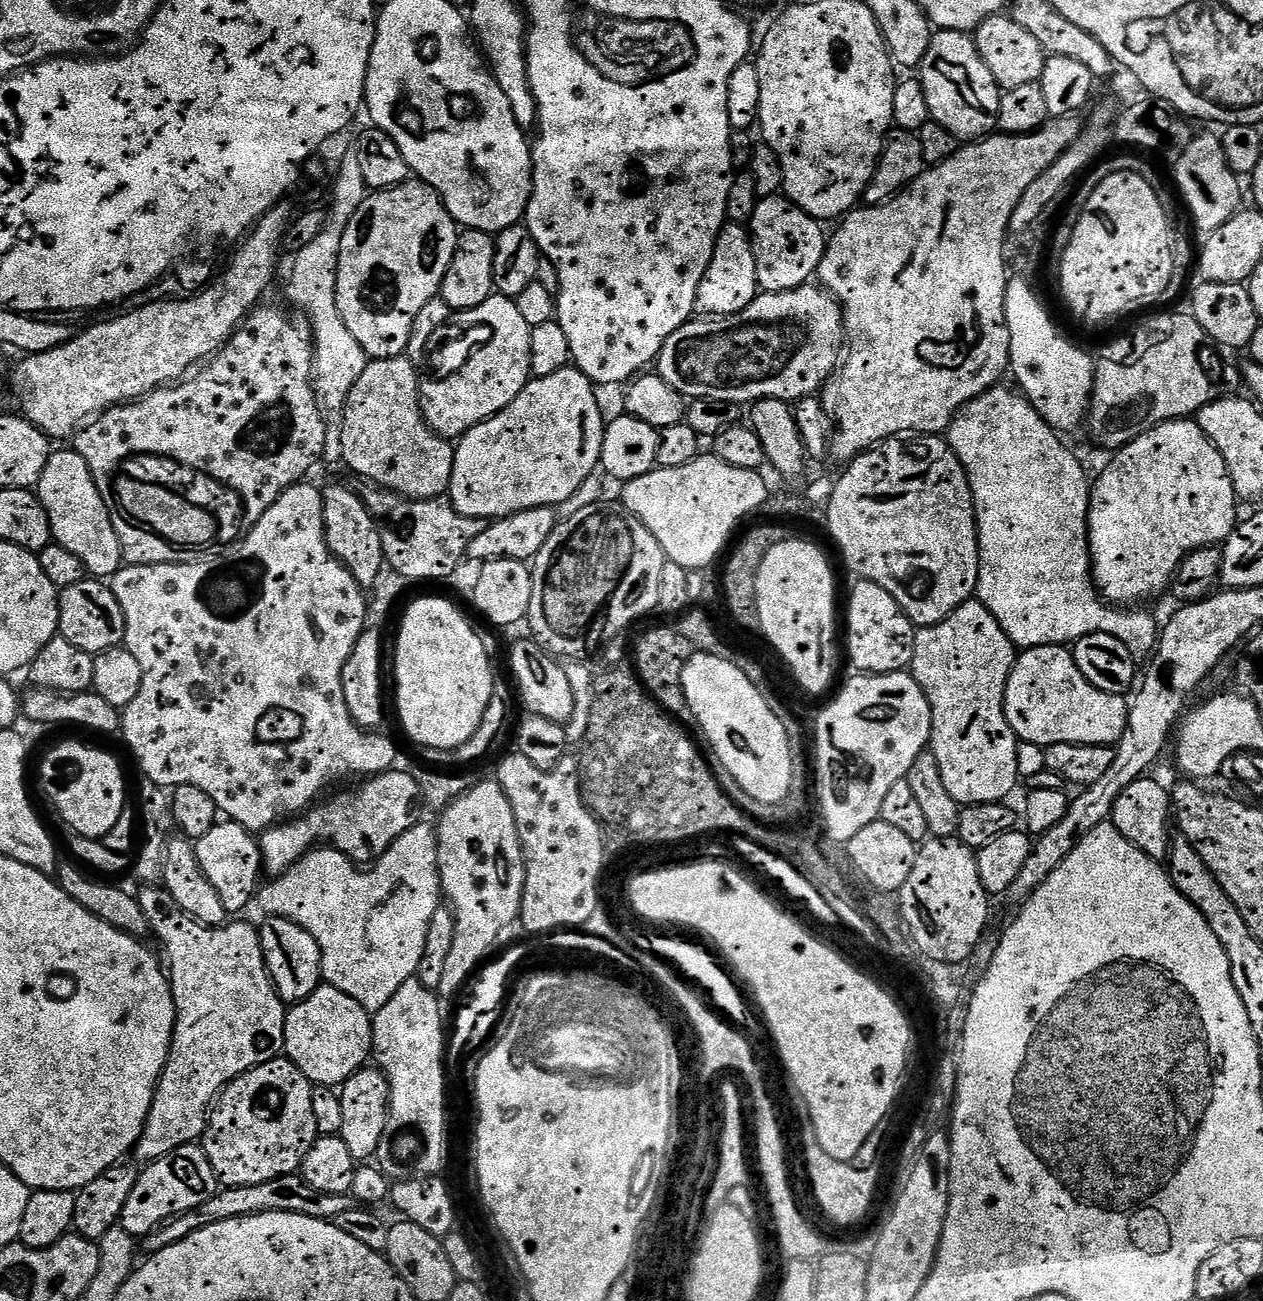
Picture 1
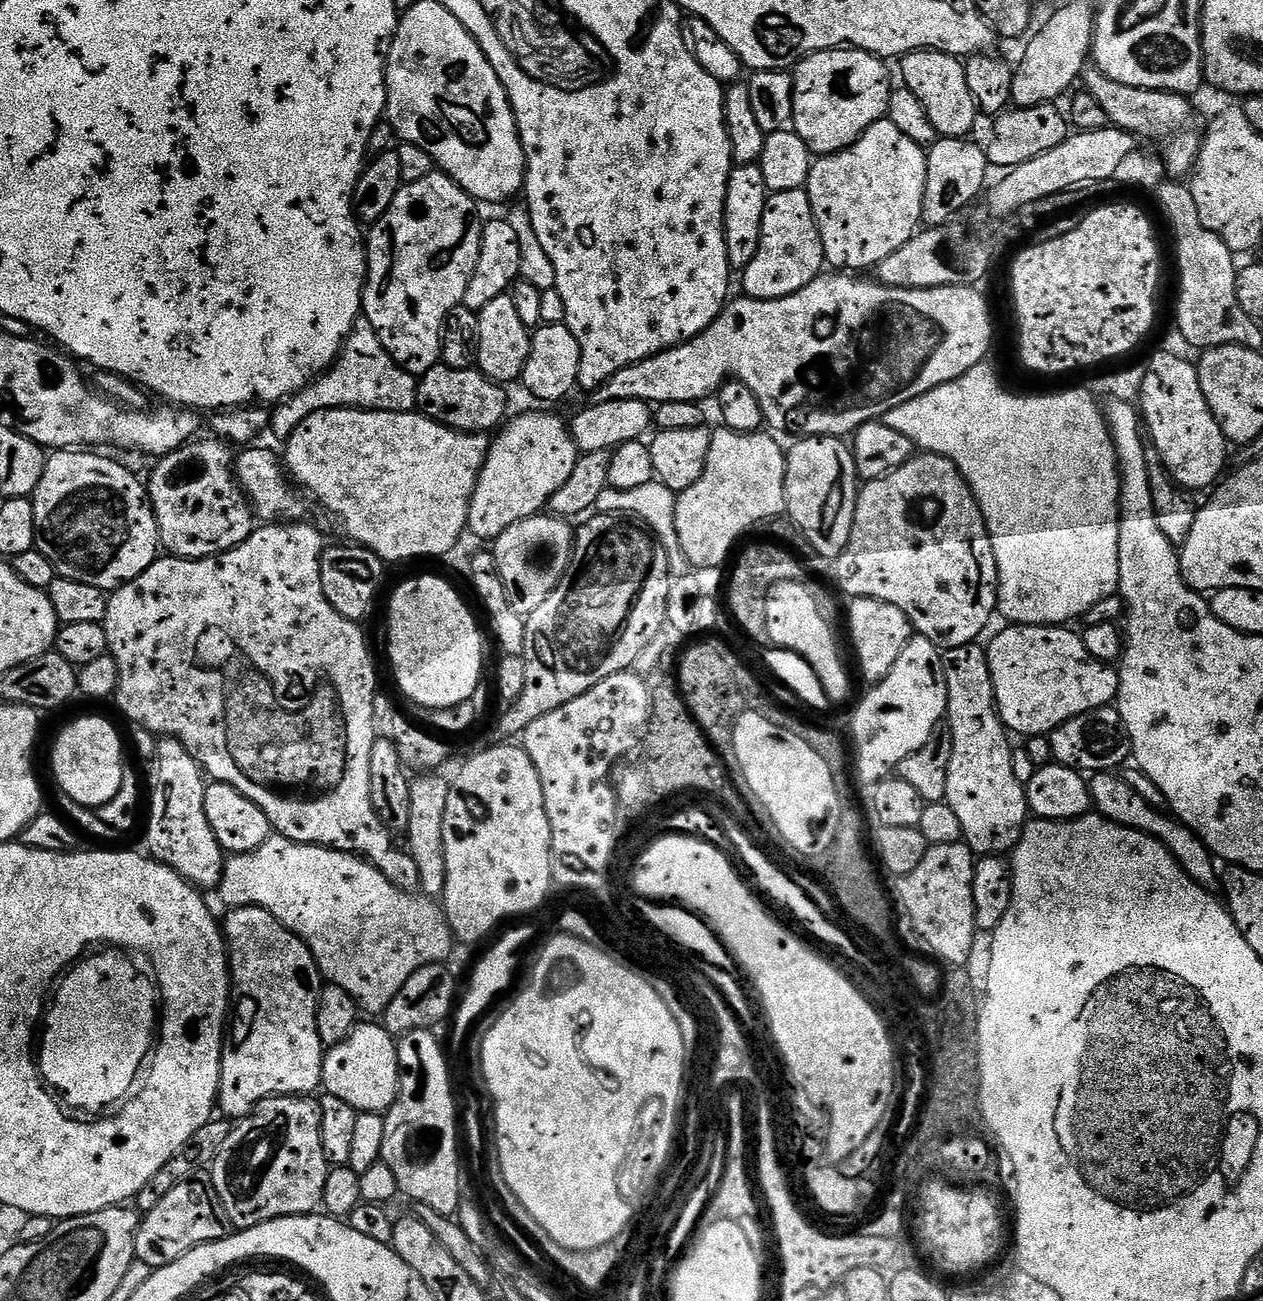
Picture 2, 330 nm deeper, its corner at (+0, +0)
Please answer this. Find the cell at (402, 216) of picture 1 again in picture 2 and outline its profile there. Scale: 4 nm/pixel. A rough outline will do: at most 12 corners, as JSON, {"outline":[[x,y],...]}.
{"outline":[[401,184],[366,232],[363,319],[419,378],[464,303],[477,201]]}

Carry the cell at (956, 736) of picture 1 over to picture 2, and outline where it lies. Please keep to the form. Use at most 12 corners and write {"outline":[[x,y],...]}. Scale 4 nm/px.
{"outline":[[947,649],[944,800],[977,857],[1030,816],[987,651]]}

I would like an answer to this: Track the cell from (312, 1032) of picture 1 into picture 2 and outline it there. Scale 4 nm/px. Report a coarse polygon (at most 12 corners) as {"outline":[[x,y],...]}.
{"outline":[[357,1023],[327,1049],[323,1091],[357,1114],[387,1113],[400,1089],[397,1041]]}

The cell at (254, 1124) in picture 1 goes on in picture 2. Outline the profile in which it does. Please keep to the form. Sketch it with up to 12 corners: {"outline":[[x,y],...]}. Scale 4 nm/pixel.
{"outline":[[271,1096],[210,1183],[233,1229],[321,1207],[320,1105]]}

